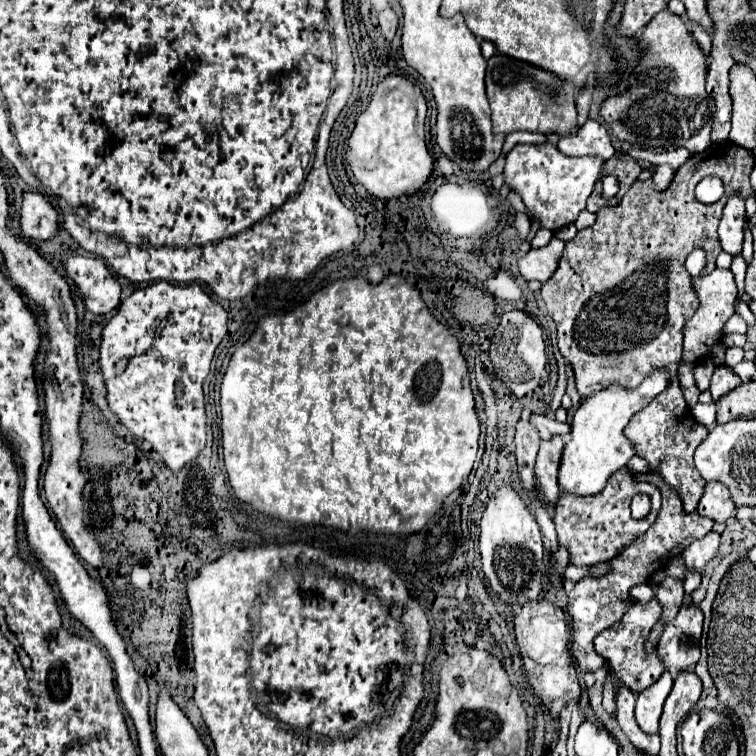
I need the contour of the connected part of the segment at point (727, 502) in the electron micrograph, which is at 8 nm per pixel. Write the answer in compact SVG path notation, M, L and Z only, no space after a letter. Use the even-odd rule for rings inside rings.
M708 482L704 496L700 498L700 504L698 504L698 514L724 524L734 514L734 510L736 506L730 498L728 488L724 488L724 484L720 482Z

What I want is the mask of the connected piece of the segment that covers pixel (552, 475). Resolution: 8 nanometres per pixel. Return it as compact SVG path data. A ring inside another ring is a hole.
M552 436L552 440L542 440L540 442L540 452L536 458L536 478L542 486L542 494L548 500L548 504L556 504L560 498L558 490L558 464L562 456L564 440L562 436Z

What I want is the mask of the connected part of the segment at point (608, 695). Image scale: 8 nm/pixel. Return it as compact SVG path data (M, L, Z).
M652 598L648 604L630 606L628 612L624 614L624 618L618 624L614 624L612 628L608 628L608 630L604 630L596 636L594 648L602 658L606 658L606 662L612 668L612 678L608 678L604 682L604 702L602 702L602 706L608 714L614 714L614 710L616 710L616 706L614 706L614 686L618 682L626 684L632 692L640 692L640 690L648 688L664 672L664 666L656 658L656 654L652 654L652 656L644 654L644 642L646 642L652 626L658 622L658 618L660 618L660 604L658 604L656 598Z

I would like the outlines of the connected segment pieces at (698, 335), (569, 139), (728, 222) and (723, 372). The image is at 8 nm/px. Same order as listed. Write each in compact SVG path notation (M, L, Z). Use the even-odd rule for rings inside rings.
M716 268L708 276L694 276L694 288L700 298L700 308L684 326L684 360L704 360L710 356L710 348L720 340L722 326L734 314L734 300L738 296L734 274L724 268Z
M588 120L580 126L578 134L560 138L558 150L566 156L600 156L602 160L614 154L606 128L596 120Z
M730 196L728 204L724 208L724 216L720 220L720 242L722 250L728 254L738 254L742 250L742 240L744 240L744 198L742 196Z
M722 364L720 368L716 368L714 374L712 374L712 384L710 384L710 392L712 392L714 402L716 402L720 396L724 396L724 394L728 394L730 390L734 390L740 382L742 382L740 376L738 376L730 366Z

